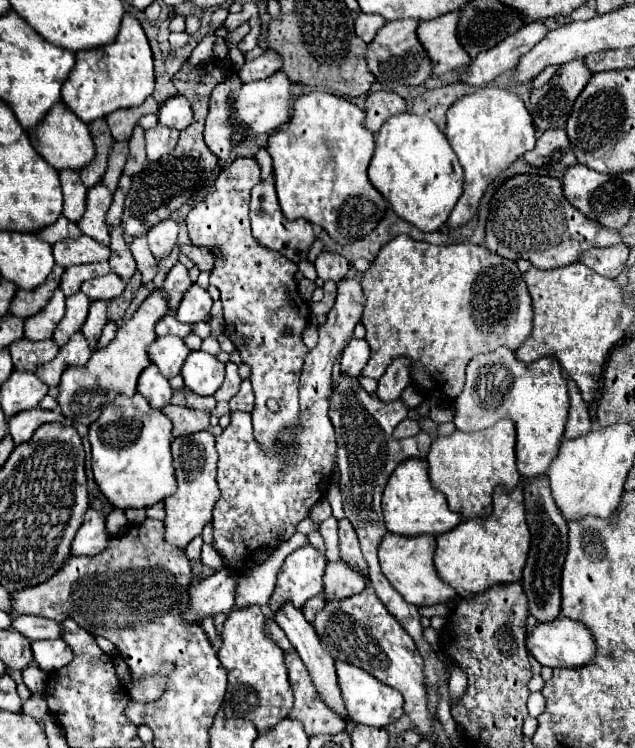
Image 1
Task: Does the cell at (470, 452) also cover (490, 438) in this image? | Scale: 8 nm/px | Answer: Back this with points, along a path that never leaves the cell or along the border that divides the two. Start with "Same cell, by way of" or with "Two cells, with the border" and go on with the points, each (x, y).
Same cell, by way of (481, 447)

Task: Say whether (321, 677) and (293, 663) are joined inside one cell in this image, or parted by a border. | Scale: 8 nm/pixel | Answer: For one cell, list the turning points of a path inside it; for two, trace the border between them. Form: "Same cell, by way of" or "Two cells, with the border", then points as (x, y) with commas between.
Two cells, with the border (294, 650), (298, 652), (302, 662), (304, 662), (304, 666), (308, 669), (308, 674), (312, 679), (316, 692), (320, 695), (320, 700), (327, 704)

